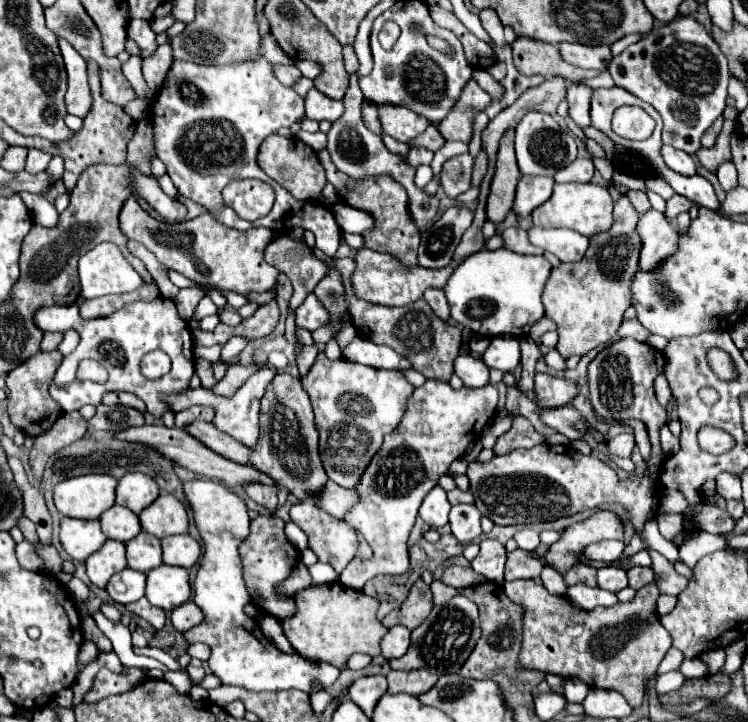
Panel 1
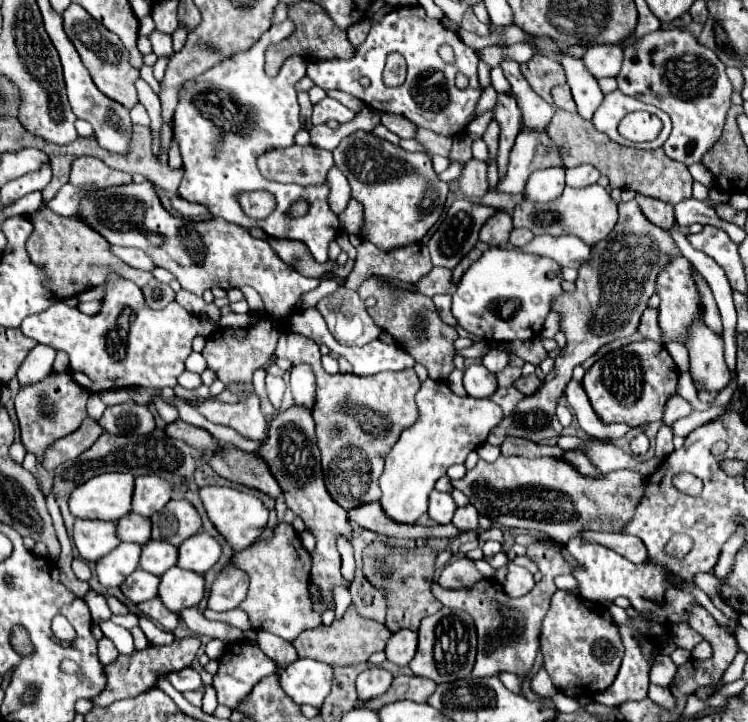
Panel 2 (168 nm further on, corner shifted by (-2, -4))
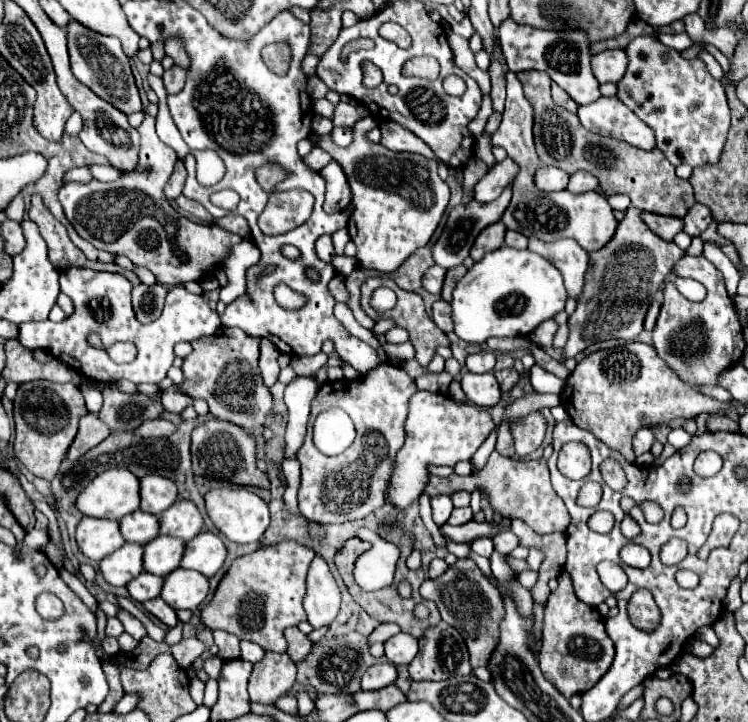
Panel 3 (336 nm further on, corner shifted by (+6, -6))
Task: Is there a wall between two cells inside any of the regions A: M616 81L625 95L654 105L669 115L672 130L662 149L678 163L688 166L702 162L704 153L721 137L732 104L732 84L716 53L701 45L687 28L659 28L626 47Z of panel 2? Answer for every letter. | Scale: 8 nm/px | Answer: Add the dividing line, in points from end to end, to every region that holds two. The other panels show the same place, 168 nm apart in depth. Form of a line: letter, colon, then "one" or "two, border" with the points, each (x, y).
A: one

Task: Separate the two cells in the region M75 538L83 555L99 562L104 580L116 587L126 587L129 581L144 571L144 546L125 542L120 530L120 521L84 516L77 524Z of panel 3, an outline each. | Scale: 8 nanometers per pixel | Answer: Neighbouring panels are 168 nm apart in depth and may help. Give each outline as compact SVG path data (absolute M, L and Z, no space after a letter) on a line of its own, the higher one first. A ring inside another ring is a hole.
M84 516L77 524L75 538L83 555L100 562L125 544L120 521Z
M126 542L117 551L99 562L104 580L116 587L126 587L129 581L144 571L144 546Z

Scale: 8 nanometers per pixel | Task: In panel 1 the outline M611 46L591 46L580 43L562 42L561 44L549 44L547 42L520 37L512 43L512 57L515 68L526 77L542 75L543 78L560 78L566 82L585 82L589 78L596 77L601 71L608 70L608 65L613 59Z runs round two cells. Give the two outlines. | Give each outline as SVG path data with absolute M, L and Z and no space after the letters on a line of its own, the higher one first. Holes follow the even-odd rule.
M520 37L512 43L512 57L515 68L526 77L542 75L543 78L560 78L566 82L585 82L601 73L595 69L582 69L566 63L558 44Z
M562 42L558 46L560 55L566 63L582 69L606 71L614 56L609 45L591 46Z

